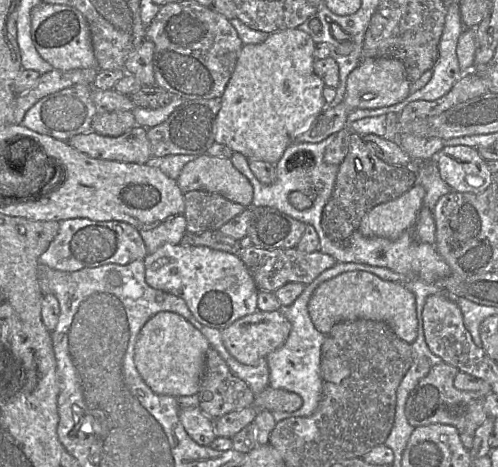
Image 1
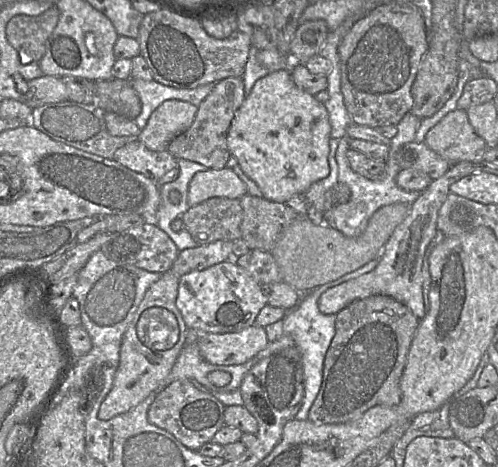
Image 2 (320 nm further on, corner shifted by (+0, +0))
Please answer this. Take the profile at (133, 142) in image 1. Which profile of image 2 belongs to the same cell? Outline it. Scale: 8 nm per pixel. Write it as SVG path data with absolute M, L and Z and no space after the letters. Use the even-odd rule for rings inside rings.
M131 139L117 149L112 160L144 175L158 189L162 185L174 181L179 174L177 160L167 150L149 150L138 139Z

